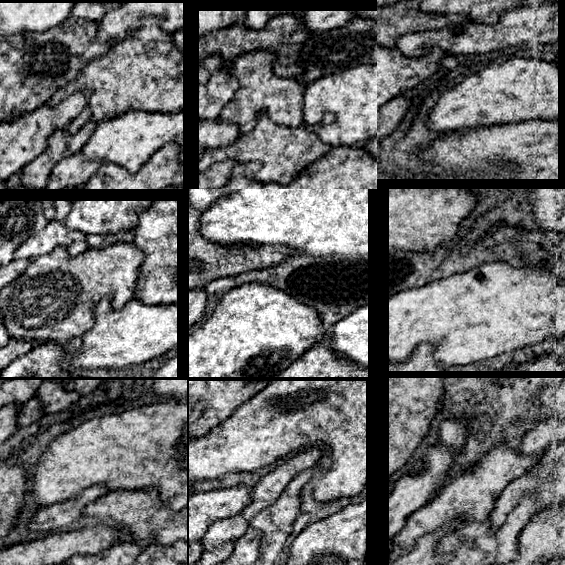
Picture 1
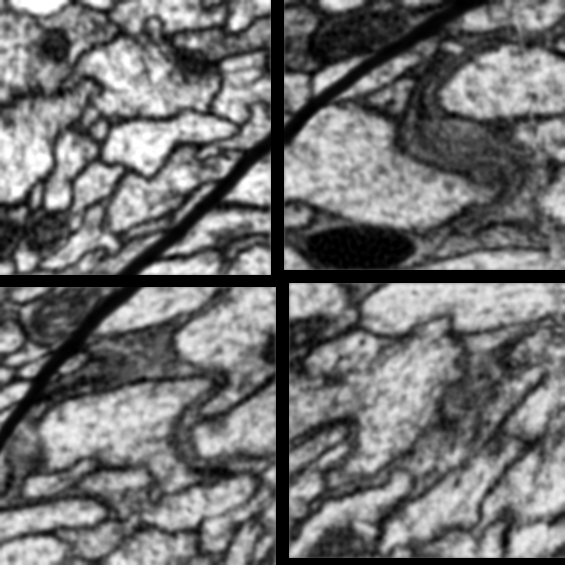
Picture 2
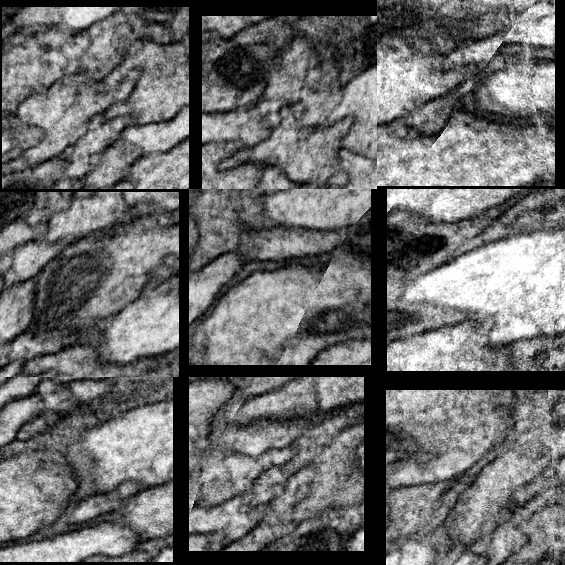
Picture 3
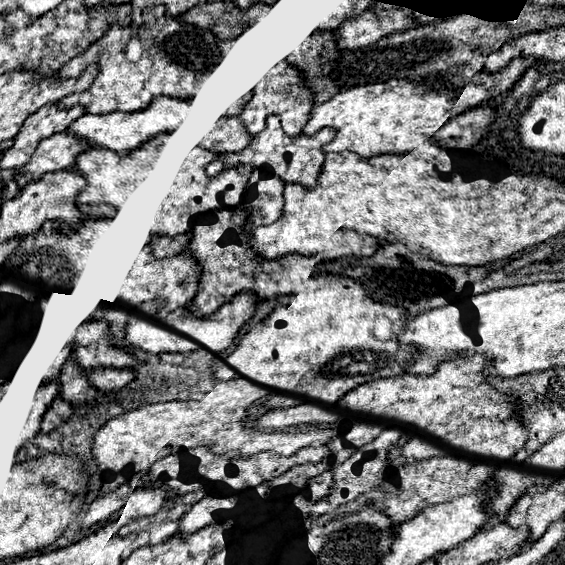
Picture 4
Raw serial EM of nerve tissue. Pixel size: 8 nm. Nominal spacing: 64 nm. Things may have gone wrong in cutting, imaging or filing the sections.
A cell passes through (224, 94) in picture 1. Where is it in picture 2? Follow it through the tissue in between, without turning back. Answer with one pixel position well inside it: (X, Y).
(137, 78)

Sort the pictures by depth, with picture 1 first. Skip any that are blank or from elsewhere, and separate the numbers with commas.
1, 2, 4, 3

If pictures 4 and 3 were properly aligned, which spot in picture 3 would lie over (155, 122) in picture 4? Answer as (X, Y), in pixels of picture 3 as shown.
(182, 129)

